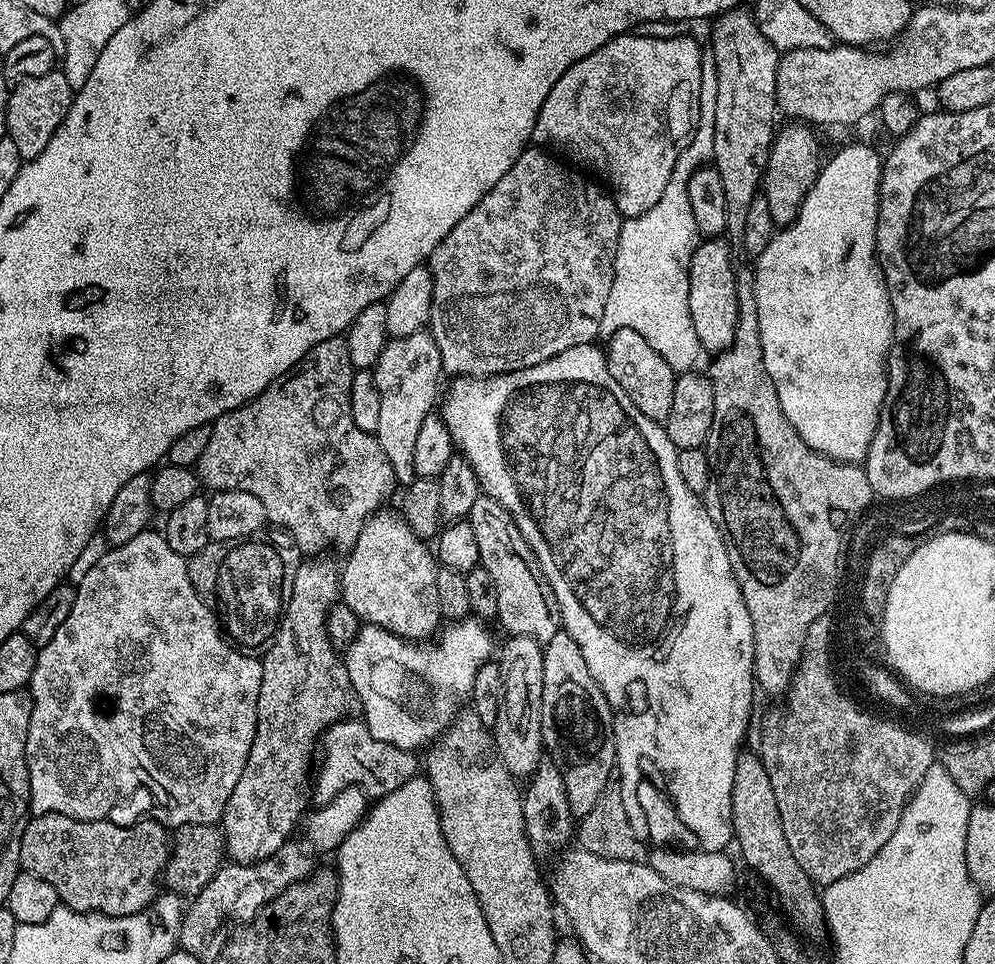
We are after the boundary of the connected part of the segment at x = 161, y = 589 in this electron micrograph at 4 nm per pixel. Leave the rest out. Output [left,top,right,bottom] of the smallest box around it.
[24,531,262,825]

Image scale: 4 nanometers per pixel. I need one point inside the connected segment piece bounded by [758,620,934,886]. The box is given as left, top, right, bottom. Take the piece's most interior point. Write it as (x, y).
(839, 777)

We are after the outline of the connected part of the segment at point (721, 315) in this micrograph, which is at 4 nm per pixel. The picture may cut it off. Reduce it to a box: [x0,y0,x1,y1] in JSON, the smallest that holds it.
[690,238,738,353]

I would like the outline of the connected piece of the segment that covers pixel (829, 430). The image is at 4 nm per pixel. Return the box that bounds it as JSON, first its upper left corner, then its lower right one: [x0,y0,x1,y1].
[754,144,892,464]

